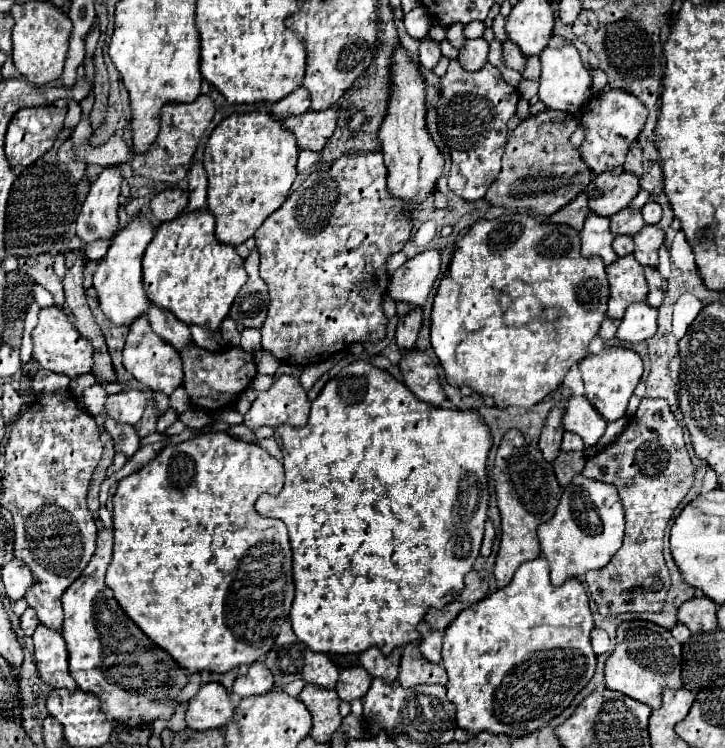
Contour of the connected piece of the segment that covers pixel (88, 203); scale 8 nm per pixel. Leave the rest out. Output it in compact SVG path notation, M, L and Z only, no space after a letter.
M108 165L92 183L90 193L77 217L76 235L84 243L110 239L118 231L118 195L124 181L120 165Z

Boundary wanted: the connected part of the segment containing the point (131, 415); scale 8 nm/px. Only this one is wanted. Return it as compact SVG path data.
M124 389L116 395L108 395L106 413L118 423L136 425L142 419L146 405L146 395L138 389Z

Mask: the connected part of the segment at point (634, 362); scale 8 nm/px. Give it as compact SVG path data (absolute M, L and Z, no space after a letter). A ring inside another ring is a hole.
M606 347L602 353L590 355L580 363L582 381L584 381L584 397L596 407L596 411L606 421L616 421L624 417L628 399L632 397L640 377L642 377L642 359L636 351L624 347Z

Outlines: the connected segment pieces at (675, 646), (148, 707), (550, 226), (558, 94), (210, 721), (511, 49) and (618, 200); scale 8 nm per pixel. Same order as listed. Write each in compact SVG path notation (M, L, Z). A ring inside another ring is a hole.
M642 619L620 623L616 633L618 633L616 647L612 655L606 659L606 667L604 667L606 687L612 691L620 691L636 701L642 701L650 705L652 709L658 709L664 687L670 687L670 689L682 687L682 679L680 679L682 647L680 643L670 635L668 629L656 623L650 623L650 621L642 621Z
M112 531L98 533L98 547L84 573L62 595L64 627L62 635L68 645L70 675L82 691L100 697L102 711L110 721L122 727L140 727L158 719L170 719L176 709L176 697L188 683L186 669L158 647L116 603L104 583L112 559Z
M502 215L498 219L486 221L480 219L472 225L472 229L464 235L462 241L456 243L456 251L452 255L452 263L448 269L448 275L440 281L438 293L434 297L432 307L432 349L436 357L440 359L440 365L446 373L446 381L450 385L470 385L482 395L492 395L500 407L532 407L538 401L542 401L548 393L556 391L566 373L572 369L572 365L578 365L586 353L590 341L598 335L600 323L606 315L606 303L608 303L608 281L604 275L604 261L600 257L582 257L580 255L580 237L578 231L574 231L568 225L554 225L554 223L538 223L530 215Z
M572 43L566 45L566 47L560 47L560 49L546 47L540 53L540 63L542 63L542 75L540 75L538 97L548 109L572 113L576 107L580 107L586 99L592 97L592 93L590 93L590 75L584 69L584 65L580 61L580 55L578 55L578 49Z
M222 683L204 685L192 699L186 711L186 723L190 729L206 731L214 727L224 727L234 715L232 695Z
M506 39L502 43L502 61L508 69L514 69L514 71L522 71L524 69L524 63L526 63L526 57L522 55L522 51L510 41Z
M604 171L602 175L592 175L592 181L586 187L588 205L596 215L610 217L630 205L638 189L640 185L634 173L624 171L622 175L610 175Z

